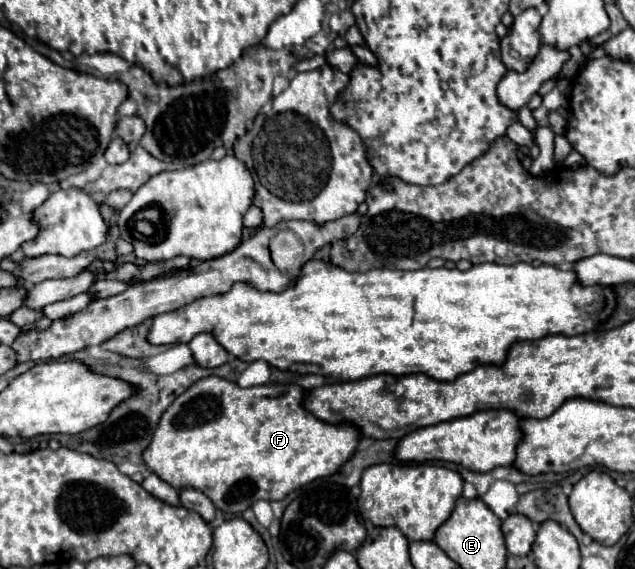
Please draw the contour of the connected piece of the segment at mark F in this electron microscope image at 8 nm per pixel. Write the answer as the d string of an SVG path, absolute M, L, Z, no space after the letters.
M206 377L188 387L162 413L150 445L144 449L144 465L174 489L198 489L216 509L238 515L258 499L280 501L294 489L336 473L356 451L360 431L354 425L330 425L302 407L306 389L290 385L260 385L240 389L234 381L222 377Z

